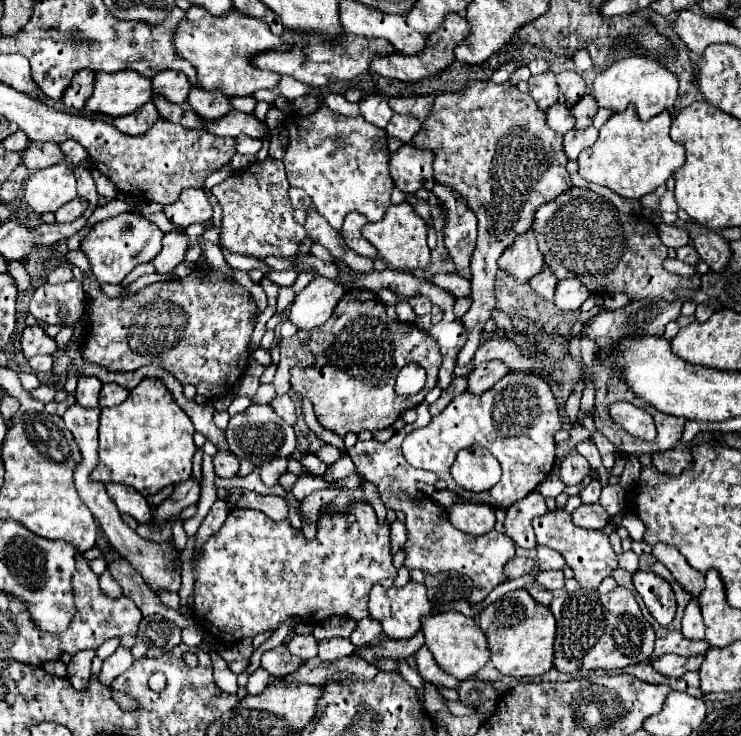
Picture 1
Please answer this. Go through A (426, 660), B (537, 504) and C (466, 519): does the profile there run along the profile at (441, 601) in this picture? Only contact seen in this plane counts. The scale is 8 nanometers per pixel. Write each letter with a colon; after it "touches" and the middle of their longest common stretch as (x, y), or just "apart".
A: apart
B: apart
C: apart

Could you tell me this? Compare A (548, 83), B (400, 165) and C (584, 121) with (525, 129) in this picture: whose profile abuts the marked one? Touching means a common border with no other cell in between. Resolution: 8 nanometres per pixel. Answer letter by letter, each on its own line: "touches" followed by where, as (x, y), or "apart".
A: touches (535, 102)
B: touches (433, 159)
C: apart

